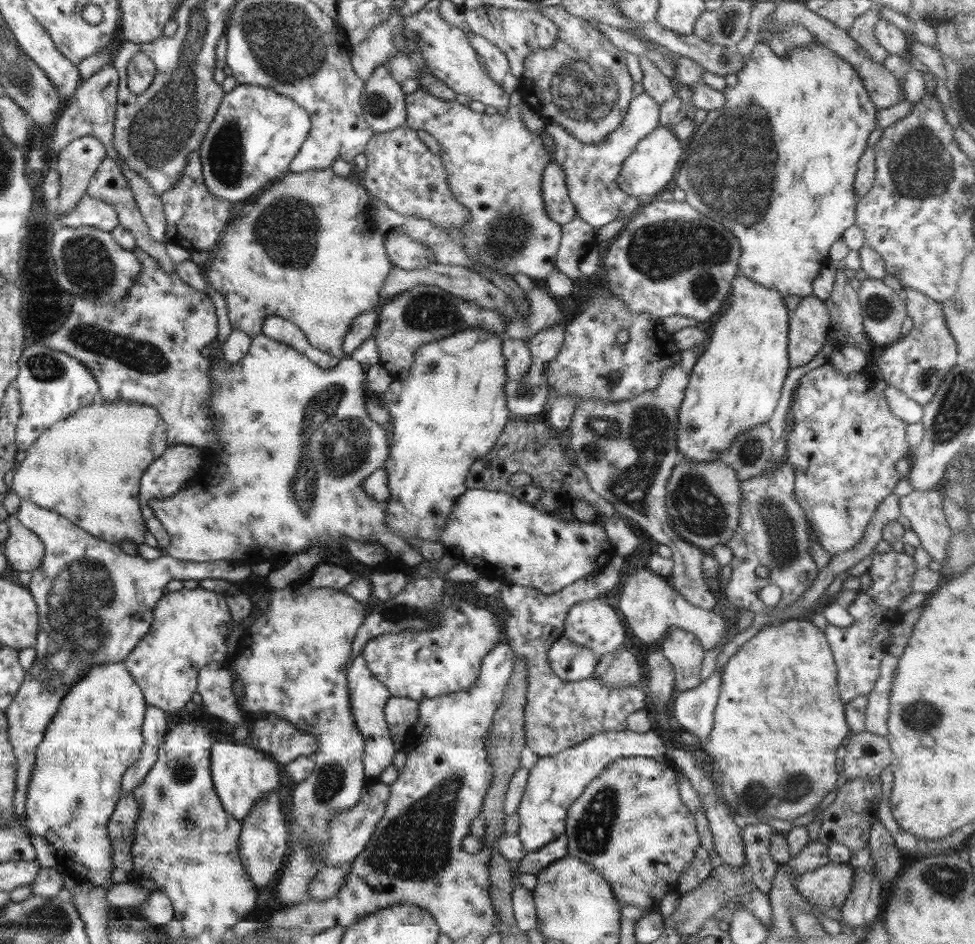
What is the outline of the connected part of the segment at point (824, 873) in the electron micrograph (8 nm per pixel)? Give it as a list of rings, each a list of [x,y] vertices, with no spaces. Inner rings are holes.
[[[829,861],[825,866],[796,875],[793,883],[812,906],[841,909],[850,894],[854,875],[850,864]]]

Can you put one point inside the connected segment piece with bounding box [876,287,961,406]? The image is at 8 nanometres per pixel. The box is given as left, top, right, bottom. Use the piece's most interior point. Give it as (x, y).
(917, 363)

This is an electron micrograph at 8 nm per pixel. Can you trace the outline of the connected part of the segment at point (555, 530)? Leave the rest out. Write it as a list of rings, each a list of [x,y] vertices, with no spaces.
[[[466,489],[439,532],[448,556],[473,564],[482,577],[554,594],[604,566],[616,551],[606,537],[602,517],[591,523],[565,521],[505,492]]]

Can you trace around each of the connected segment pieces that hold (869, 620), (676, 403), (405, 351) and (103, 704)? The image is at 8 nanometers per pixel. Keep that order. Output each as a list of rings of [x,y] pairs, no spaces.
[[[894,550],[876,553],[872,556],[872,565],[867,570],[872,579],[868,590],[860,590],[850,606],[848,614],[852,616],[852,625],[836,628],[832,625],[824,630],[825,637],[832,650],[836,666],[836,682],[840,690],[840,698],[850,702],[857,696],[867,696],[875,687],[879,677],[879,666],[886,654],[885,643],[891,630],[901,622],[902,614],[898,607],[912,593],[912,578],[916,564],[911,552],[900,553]]]
[[[697,348],[682,351],[681,361],[663,372],[664,378],[657,389],[616,404],[598,399],[580,403],[566,428],[570,435],[563,436],[562,443],[575,454],[577,465],[586,473],[590,488],[596,494],[605,498],[621,516],[647,530],[658,544],[672,548],[674,568],[669,583],[673,590],[688,603],[712,610],[718,600],[703,576],[701,547],[677,535],[665,503],[668,479],[684,458],[676,442],[679,408],[699,354]]]
[[[415,286],[412,290],[407,290],[396,297],[387,300],[380,306],[377,315],[377,325],[375,334],[375,343],[378,347],[379,363],[387,370],[394,379],[404,380],[410,372],[410,367],[414,362],[416,349],[427,342],[444,339],[452,334],[456,334],[467,328],[485,328],[492,332],[504,335],[505,328],[509,323],[509,318],[503,316],[495,310],[482,309],[475,304],[466,302],[437,286]]]
[[[123,661],[120,662],[105,662],[93,666],[74,686],[71,691],[62,698],[61,705],[59,706],[56,716],[46,727],[42,742],[38,745],[35,752],[35,765],[32,769],[32,776],[27,786],[26,797],[26,825],[27,830],[36,836],[46,838],[52,846],[56,849],[56,857],[58,865],[61,866],[68,876],[78,878],[82,881],[93,882],[96,886],[103,886],[108,888],[114,883],[111,881],[111,872],[113,869],[112,861],[112,843],[109,837],[109,830],[107,824],[110,817],[116,808],[117,802],[122,795],[121,780],[124,772],[129,766],[132,766],[136,759],[140,758],[142,747],[144,746],[144,739],[142,734],[142,726],[146,711],[146,701],[141,691],[141,688],[136,684],[134,677],[128,672],[124,666]]]

